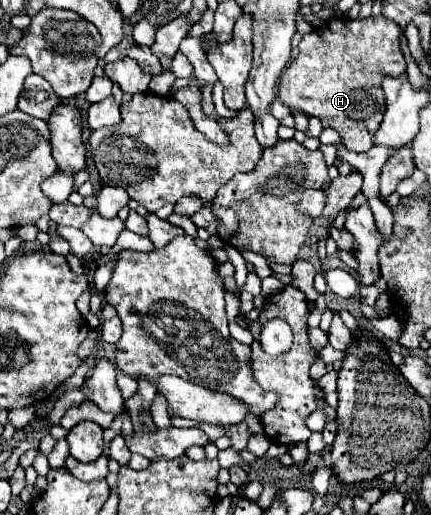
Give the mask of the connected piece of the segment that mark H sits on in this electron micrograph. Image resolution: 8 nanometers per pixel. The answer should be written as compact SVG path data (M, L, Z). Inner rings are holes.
M346 16L332 18L328 22L322 22L316 26L310 34L304 34L298 48L300 54L290 62L290 66L282 74L282 88L278 84L278 98L290 106L292 110L306 112L308 116L316 116L322 126L334 128L340 132L342 142L348 150L352 152L368 152L374 146L374 132L378 124L382 122L384 110L386 110L386 100L382 92L382 78L388 76L398 76L406 70L406 60L402 56L400 40L398 36L402 34L402 28L394 22L390 22L384 16L372 16L372 18L356 18L350 20Z

